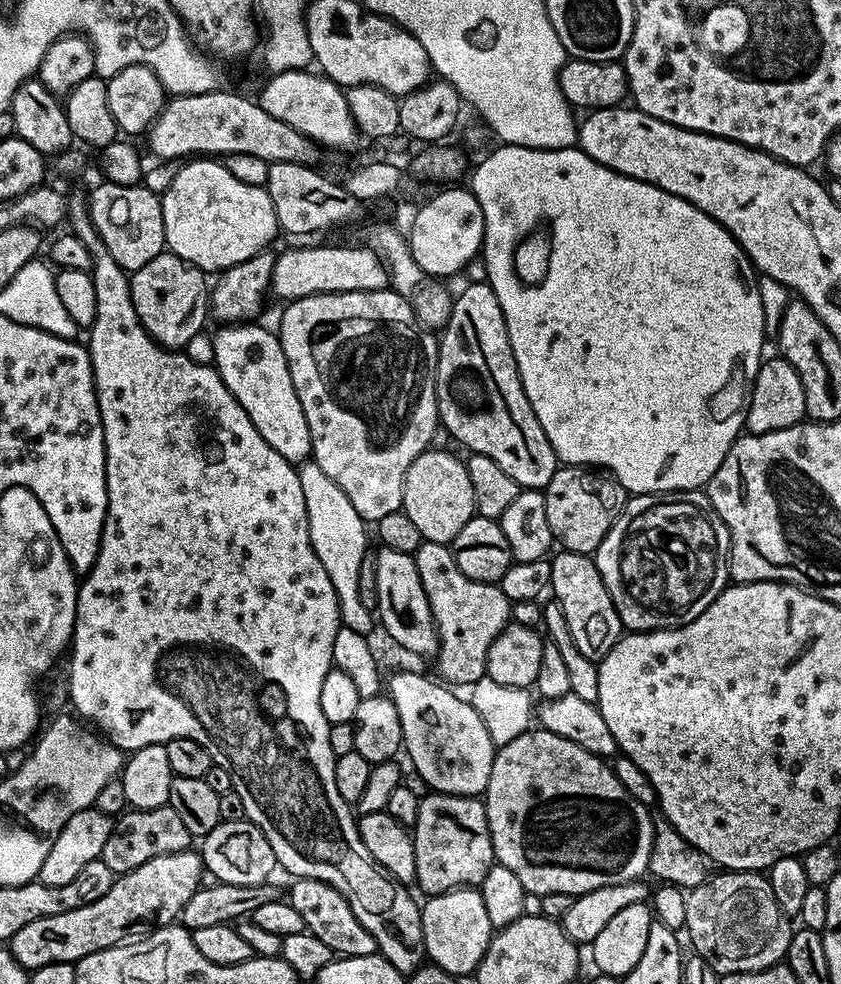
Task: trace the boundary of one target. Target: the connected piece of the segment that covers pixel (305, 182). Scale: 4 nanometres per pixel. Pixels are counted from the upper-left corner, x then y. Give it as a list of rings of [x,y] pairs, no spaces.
[[[278,162],[268,164],[268,181],[266,187],[270,194],[270,202],[274,202],[274,214],[278,218],[281,229],[292,236],[308,236],[311,232],[324,232],[344,224],[359,214],[361,201],[353,198],[346,191],[343,183],[331,180],[315,167],[294,162]]]

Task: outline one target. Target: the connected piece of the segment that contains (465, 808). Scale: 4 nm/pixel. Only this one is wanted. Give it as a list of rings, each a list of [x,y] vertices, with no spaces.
[[[445,792],[425,796],[418,806],[411,833],[416,867],[414,884],[424,891],[425,897],[480,885],[496,858],[484,801],[475,796],[455,796]]]

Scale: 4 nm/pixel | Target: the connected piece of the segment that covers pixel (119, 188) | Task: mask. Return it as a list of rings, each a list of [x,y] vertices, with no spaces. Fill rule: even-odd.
[[[140,182],[134,185],[101,183],[86,196],[92,225],[98,230],[106,250],[110,250],[114,262],[118,262],[118,266],[122,266],[125,272],[134,273],[150,259],[165,251],[160,196],[143,188],[144,184]]]

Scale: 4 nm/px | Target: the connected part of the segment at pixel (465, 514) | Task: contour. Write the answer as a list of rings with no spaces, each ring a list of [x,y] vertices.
[[[433,447],[423,452],[414,462],[410,462],[410,470],[406,470],[404,483],[403,512],[418,526],[421,541],[440,542],[451,545],[453,538],[476,515],[474,502],[474,486],[470,482],[467,463],[459,460],[452,452],[443,452]]]

